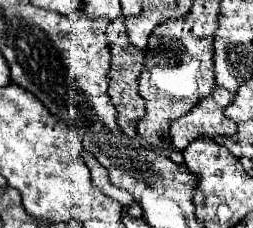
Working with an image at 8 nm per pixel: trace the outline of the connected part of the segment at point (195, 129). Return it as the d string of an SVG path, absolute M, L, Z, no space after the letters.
M216 86L206 100L192 108L192 112L184 114L180 120L174 120L174 124L170 124L174 148L184 150L196 136L232 136L236 132L236 122L224 116L224 106L228 106L232 98L232 92Z

